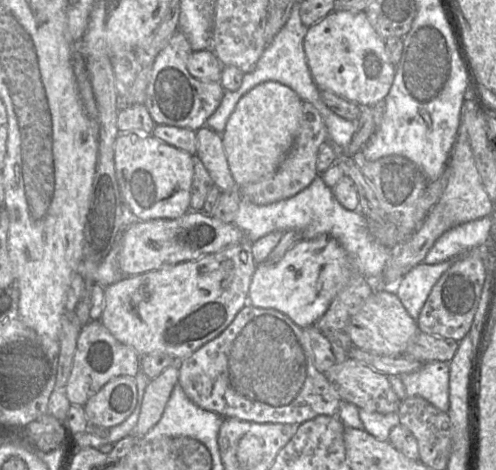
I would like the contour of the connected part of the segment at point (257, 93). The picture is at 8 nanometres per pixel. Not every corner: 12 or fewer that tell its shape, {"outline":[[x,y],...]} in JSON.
{"outline":[[277,81],[240,98],[221,134],[237,187],[278,168],[302,105]]}

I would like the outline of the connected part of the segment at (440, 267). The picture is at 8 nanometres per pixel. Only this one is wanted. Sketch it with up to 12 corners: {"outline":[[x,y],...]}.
{"outline":[[420,263],[393,286],[417,321],[433,286],[454,263]]}

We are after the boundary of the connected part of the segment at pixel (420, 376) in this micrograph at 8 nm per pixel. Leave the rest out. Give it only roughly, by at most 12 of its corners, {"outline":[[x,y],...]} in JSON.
{"outline":[[449,363],[399,375],[408,397],[448,413]]}

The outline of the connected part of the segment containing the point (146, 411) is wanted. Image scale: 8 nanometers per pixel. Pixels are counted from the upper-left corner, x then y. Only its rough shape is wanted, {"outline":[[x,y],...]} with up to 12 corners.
{"outline":[[175,364],[149,381],[131,435],[159,422],[178,383]]}

